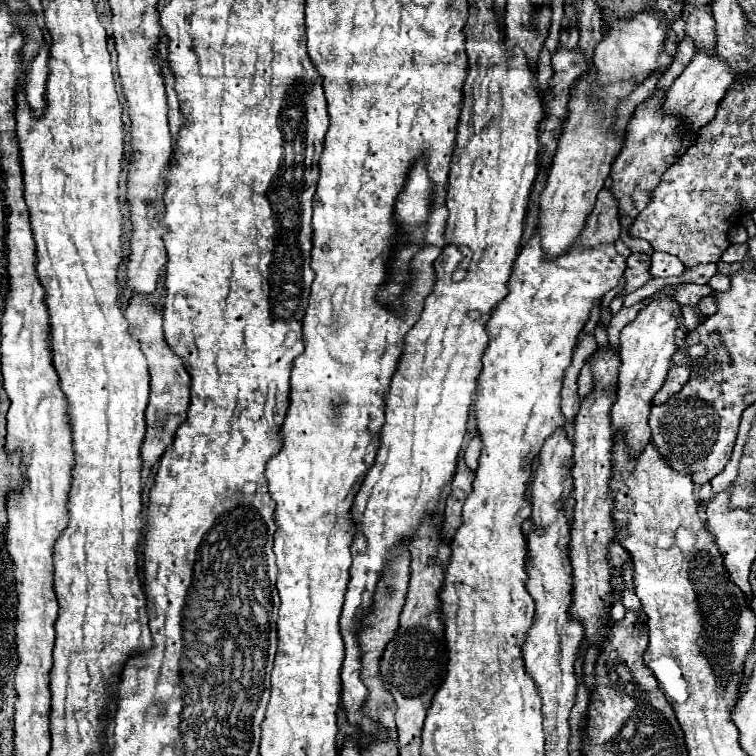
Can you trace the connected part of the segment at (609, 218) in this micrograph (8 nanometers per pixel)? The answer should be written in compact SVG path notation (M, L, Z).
M601 189L597 197L595 211L589 215L587 225L577 239L581 247L597 247L615 243L619 237L619 215L617 215L617 201L609 189Z

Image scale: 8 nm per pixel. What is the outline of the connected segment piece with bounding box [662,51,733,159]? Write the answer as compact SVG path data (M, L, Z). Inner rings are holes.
M703 51L695 53L693 61L685 67L685 71L675 79L671 89L667 91L662 112L666 115L675 116L684 121L686 133L682 137L683 145L676 154L676 159L684 155L694 137L698 134L703 125L707 125L715 117L717 103L723 99L727 89L733 83L733 73L727 63L723 63L715 53L707 55ZM692 138L692 140L691 140Z

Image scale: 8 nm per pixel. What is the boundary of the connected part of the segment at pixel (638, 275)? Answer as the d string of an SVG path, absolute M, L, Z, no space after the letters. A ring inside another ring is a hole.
M633 253L629 255L627 259L627 269L625 269L625 279L627 279L627 285L625 285L625 295L635 291L637 287L641 287L645 281L651 279L651 273L649 273L649 261L651 257L645 255L645 253Z

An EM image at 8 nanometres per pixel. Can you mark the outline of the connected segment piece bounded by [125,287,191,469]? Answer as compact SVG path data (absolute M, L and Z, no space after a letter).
M159 287L153 295L135 295L125 309L125 319L129 323L129 333L139 341L141 351L145 353L149 361L149 375L151 375L151 395L149 395L149 405L145 411L145 423L147 423L147 433L145 441L141 445L141 459L143 463L153 469L155 463L161 459L161 455L171 447L173 437L177 427L187 419L187 409L189 409L189 373L183 367L181 359L167 347L163 329L161 329L161 317L163 317L163 293L165 287Z

